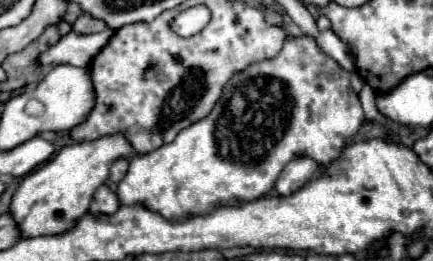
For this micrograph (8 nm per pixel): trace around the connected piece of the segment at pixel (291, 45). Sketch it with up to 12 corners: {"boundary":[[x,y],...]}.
{"boundary":[[312,36],[234,74],[116,190],[176,222],[330,164],[364,122]]}

